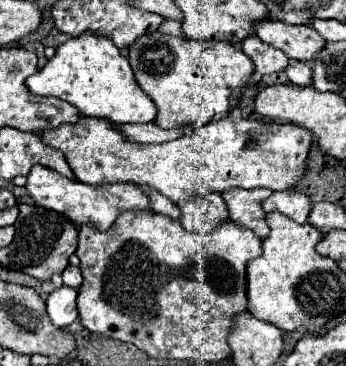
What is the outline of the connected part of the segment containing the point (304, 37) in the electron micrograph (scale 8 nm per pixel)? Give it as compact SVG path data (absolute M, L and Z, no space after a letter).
M280 20L260 22L256 34L262 42L282 50L292 60L314 62L316 54L326 46L326 40L310 26L292 26Z

